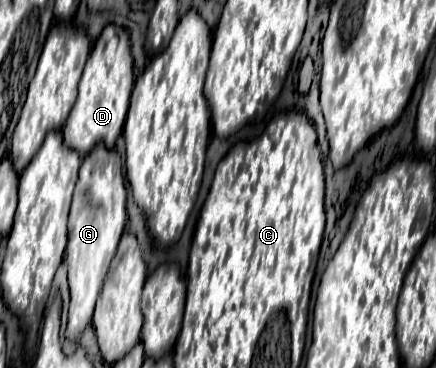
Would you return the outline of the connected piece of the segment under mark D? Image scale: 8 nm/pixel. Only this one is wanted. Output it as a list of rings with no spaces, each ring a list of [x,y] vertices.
[[[108,25],[102,31],[88,57],[78,89],[78,99],[62,129],[64,145],[68,149],[78,151],[82,157],[88,155],[98,143],[104,143],[108,149],[114,149],[116,139],[124,129],[124,121],[130,107],[130,95],[134,89],[134,65],[130,55],[130,35],[126,29],[118,25]]]

